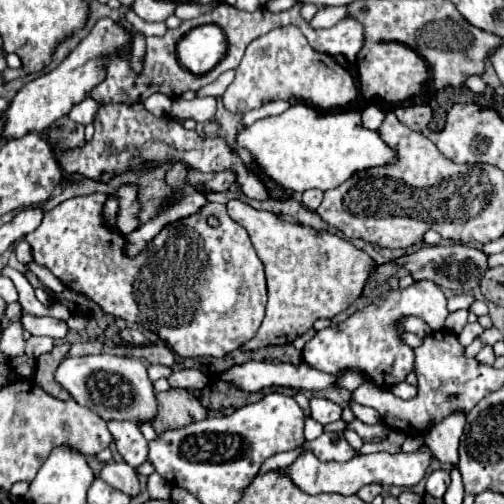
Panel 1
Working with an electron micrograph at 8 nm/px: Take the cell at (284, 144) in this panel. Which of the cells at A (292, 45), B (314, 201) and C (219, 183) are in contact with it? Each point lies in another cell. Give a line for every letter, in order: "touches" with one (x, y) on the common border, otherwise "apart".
A: touches (317, 109)
B: touches (314, 188)
C: apart

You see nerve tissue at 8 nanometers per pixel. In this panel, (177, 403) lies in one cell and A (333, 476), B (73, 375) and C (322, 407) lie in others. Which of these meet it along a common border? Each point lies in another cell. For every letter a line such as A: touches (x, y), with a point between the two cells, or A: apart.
A: apart
B: touches (157, 408)
C: apart

